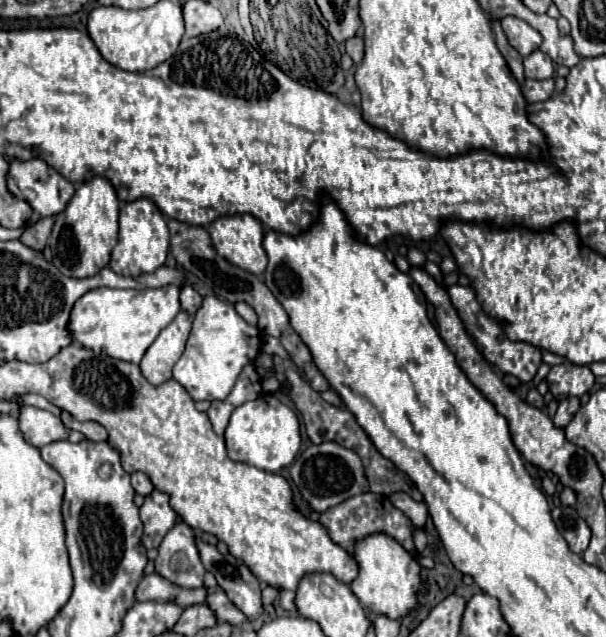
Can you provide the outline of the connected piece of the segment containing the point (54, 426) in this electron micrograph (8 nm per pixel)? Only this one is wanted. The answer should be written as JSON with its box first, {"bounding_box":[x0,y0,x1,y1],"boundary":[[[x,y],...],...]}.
{"bounding_box":[19,405,69,447],"boundary":[[[23,405],[19,413],[19,427],[23,431],[23,437],[33,447],[45,447],[47,443],[61,441],[69,437],[67,427],[61,423],[61,419],[49,411]]]}

